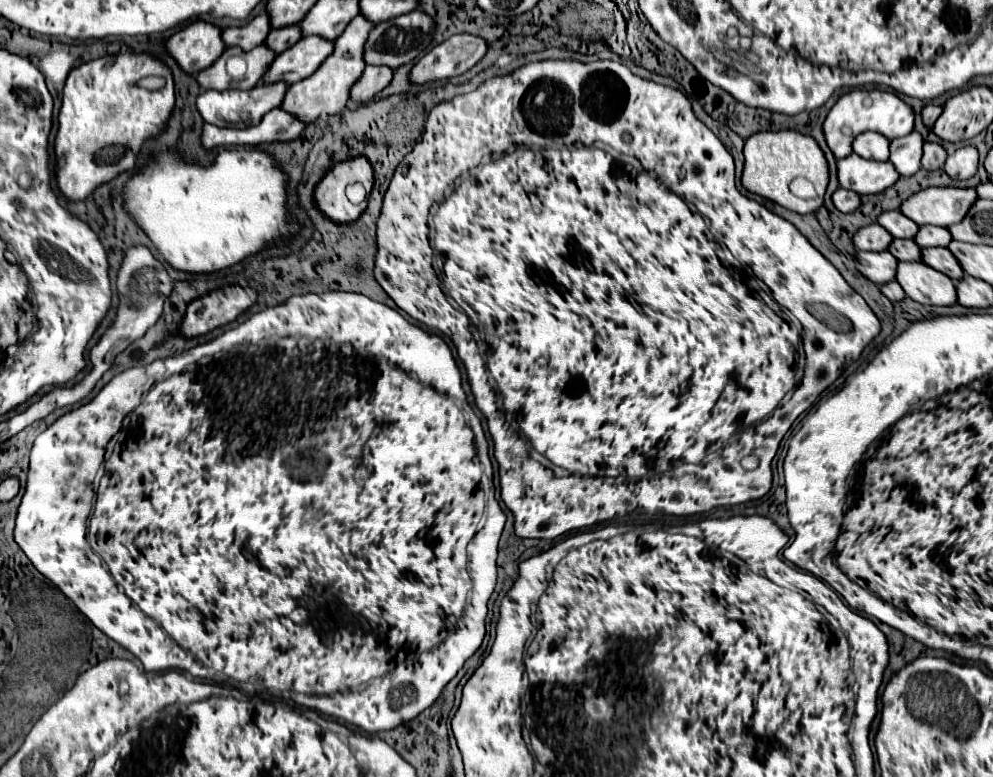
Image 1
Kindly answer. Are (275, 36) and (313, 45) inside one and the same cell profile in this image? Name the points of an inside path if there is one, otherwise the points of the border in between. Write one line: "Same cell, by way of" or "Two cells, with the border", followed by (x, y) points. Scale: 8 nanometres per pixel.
Two cells, with the border (277, 54), (283, 53), (283, 51), (292, 47), (303, 37)

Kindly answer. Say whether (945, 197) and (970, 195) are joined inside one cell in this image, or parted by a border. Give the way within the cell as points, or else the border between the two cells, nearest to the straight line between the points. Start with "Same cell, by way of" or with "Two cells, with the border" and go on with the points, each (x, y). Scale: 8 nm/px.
Same cell, by way of (958, 194)

